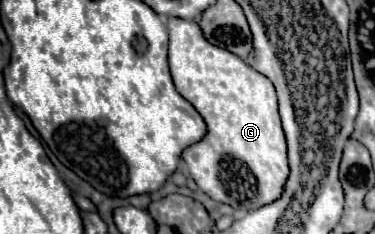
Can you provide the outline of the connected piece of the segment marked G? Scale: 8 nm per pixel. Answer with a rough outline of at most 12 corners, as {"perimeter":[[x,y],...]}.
{"perimeter":[[170,17],[170,73],[204,117],[182,153],[208,197],[274,203],[288,147],[272,81]]}

